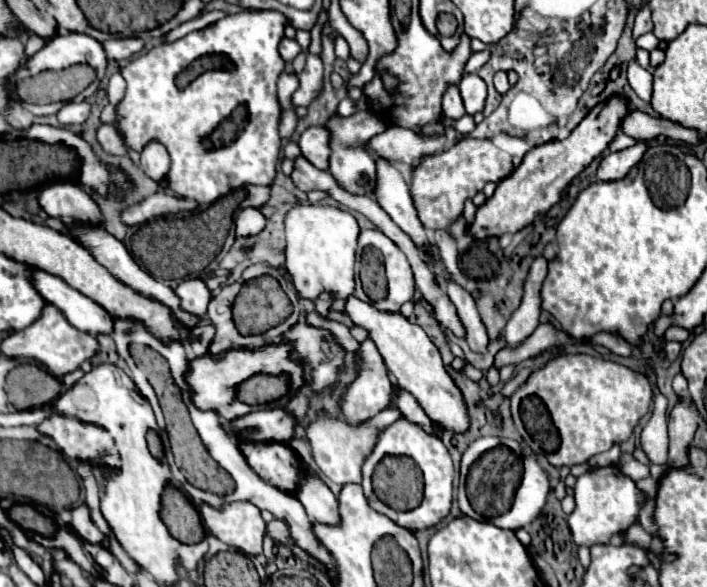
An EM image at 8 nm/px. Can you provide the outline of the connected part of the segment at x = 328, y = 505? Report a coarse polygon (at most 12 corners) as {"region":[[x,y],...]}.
{"region":[[310,470],[296,498],[312,522],[338,526],[338,500]]}

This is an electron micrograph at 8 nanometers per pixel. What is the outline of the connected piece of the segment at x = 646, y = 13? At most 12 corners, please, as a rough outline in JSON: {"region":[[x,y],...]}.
{"region":[[642,6],[636,14],[632,36],[652,32],[650,8]]}

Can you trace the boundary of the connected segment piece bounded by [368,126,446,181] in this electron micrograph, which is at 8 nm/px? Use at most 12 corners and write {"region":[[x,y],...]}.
{"region":[[390,126],[370,140],[370,154],[386,156],[406,181],[446,134],[424,136]]}

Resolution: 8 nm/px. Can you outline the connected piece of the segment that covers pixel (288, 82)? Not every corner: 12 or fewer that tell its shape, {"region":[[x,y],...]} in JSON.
{"region":[[278,78],[278,100],[284,110],[292,108],[298,78]]}

